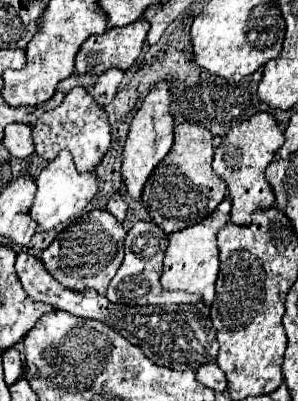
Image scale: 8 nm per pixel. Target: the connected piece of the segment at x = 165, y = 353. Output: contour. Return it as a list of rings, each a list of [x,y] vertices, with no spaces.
[[[18,253],[16,257],[16,273],[22,281],[22,287],[34,301],[50,303],[56,309],[68,311],[78,317],[88,317],[88,319],[98,319],[120,335],[124,335],[130,343],[138,345],[144,355],[154,361],[156,365],[176,369],[176,371],[186,371],[196,367],[206,365],[216,361],[218,355],[218,341],[216,341],[216,331],[210,321],[210,311],[206,305],[150,305],[150,307],[128,307],[128,305],[118,305],[110,303],[106,297],[98,295],[94,289],[86,291],[72,291],[68,287],[62,287],[42,265],[40,257],[34,257],[30,253]]]

